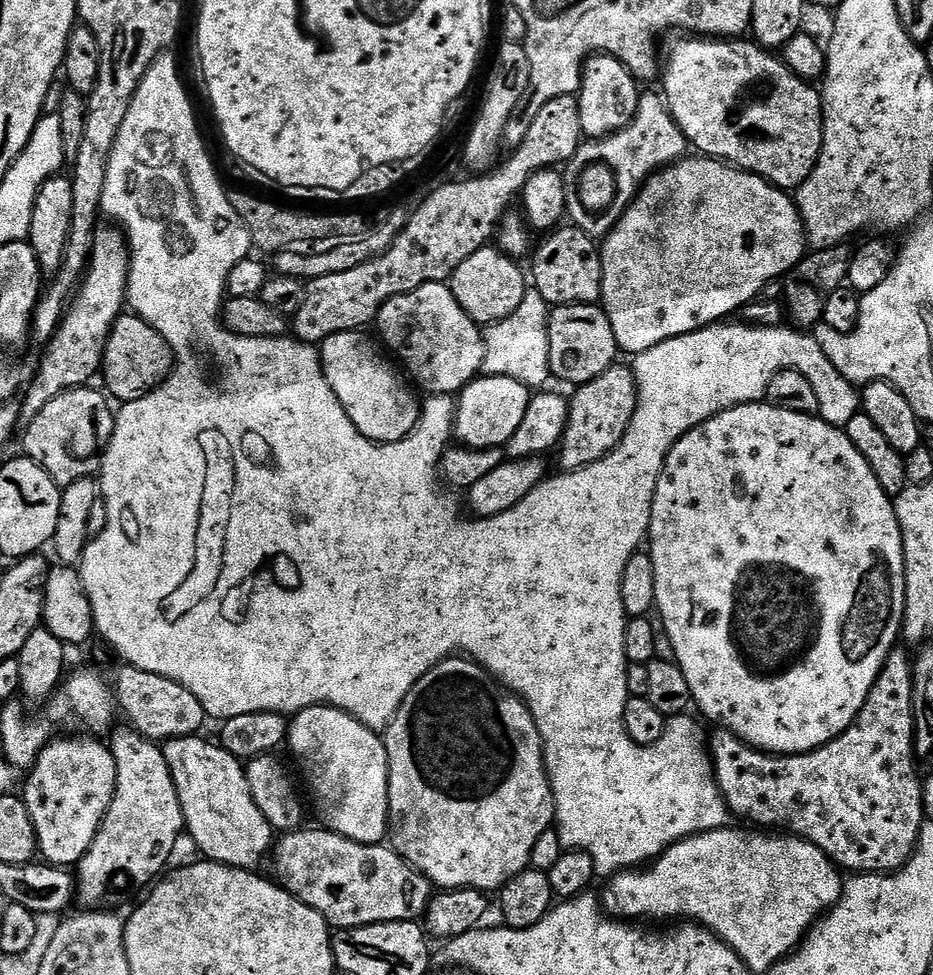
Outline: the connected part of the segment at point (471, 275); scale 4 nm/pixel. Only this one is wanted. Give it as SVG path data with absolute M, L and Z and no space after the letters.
M485 246L470 254L470 258L454 270L450 278L452 294L458 306L477 326L496 324L518 309L526 291L526 276L520 273L516 264L519 263L515 259L501 254L495 247Z

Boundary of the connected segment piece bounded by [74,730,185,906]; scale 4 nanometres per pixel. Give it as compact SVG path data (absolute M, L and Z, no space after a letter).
M127 731L111 733L112 760L116 763L116 789L112 792L108 812L106 808L103 813L100 829L96 832L90 850L82 857L74 872L74 880L78 885L78 900L81 900L84 906L104 906L108 899L116 900L119 896L134 891L139 884L151 885L169 867L168 859L176 848L176 839L180 832L182 836L185 831L184 816L180 812L176 788L163 751L153 741L145 740L135 731Z

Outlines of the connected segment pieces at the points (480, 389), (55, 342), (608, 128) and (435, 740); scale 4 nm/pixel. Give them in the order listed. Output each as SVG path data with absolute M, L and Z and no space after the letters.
M480 374L458 393L454 404L454 436L466 448L503 449L522 422L530 399L530 389L501 374Z
M103 226L95 229L82 283L71 297L64 319L56 327L52 339L47 341L45 348L48 349L40 360L40 377L36 380L36 392L40 398L51 398L70 388L87 385L88 379L101 371L104 347L113 324L125 311L128 295L130 249L125 237L117 232Z
M593 54L584 61L580 73L580 130L589 141L602 140L621 132L636 116L642 95L641 85L631 70L613 56Z
M449 658L434 665L418 683L408 691L400 704L395 718L388 723L384 736L384 752L388 755L388 820L386 819L386 840L393 852L415 868L425 880L440 890L457 888L477 888L488 894L500 889L508 880L513 880L525 871L533 854L537 837L549 831L554 816L552 788L548 785L548 773L544 771L542 748L539 743L531 744L528 739L536 736L536 723L529 717L527 708L519 699L511 695L491 696L480 684L470 677L478 672L477 665L467 658Z

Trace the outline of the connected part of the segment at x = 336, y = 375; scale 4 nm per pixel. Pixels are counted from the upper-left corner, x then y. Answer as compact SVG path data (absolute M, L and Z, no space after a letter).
M357 330L328 336L318 348L320 366L324 369L330 390L352 425L373 444L393 444L405 440L414 430L420 417L421 405L418 400L416 404L412 397L413 389L400 381L401 373L396 373L380 357L381 349L376 349L364 334Z

